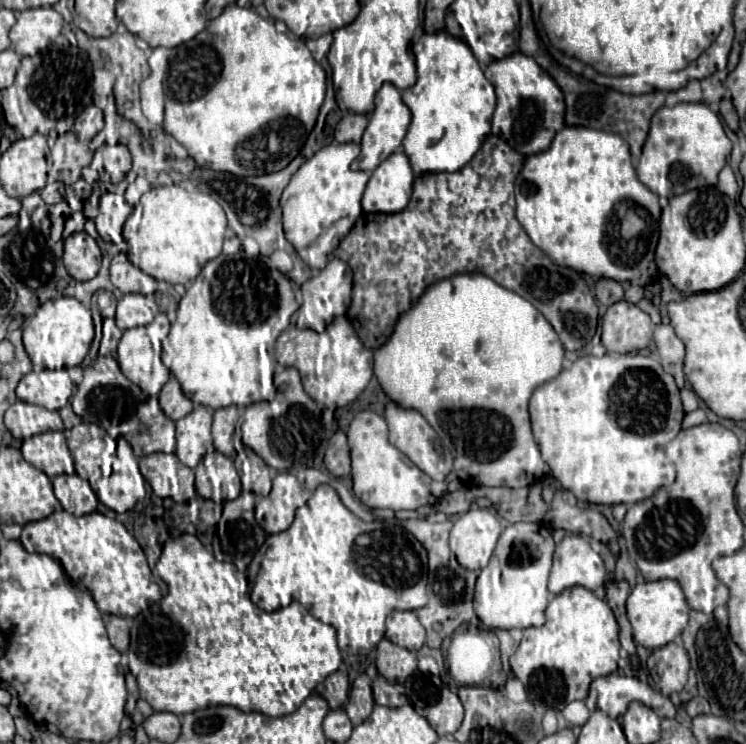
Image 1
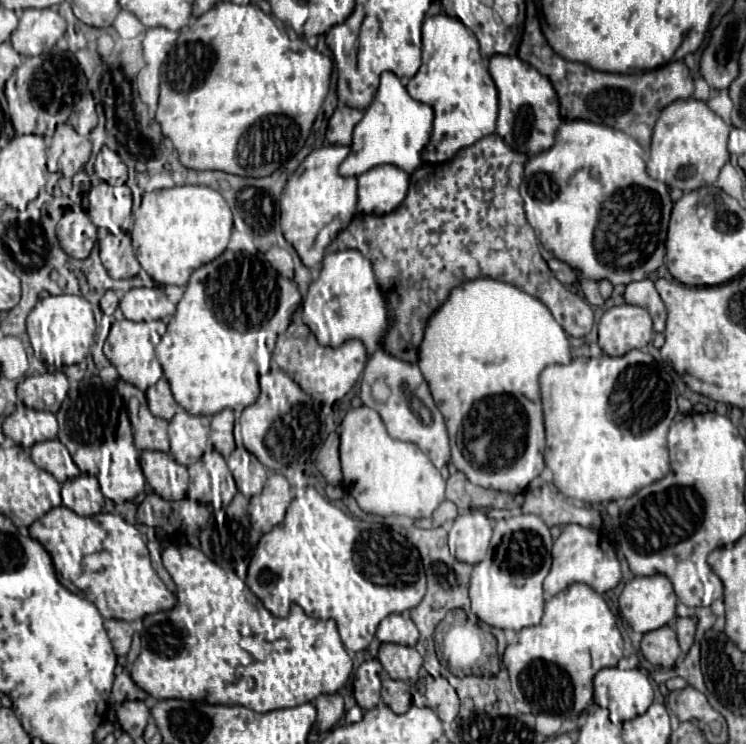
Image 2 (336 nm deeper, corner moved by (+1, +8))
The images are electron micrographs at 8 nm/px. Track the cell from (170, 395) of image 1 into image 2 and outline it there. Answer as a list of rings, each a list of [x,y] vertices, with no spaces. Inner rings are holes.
[[[164,377],[154,387],[150,387],[146,391],[146,397],[148,397],[150,411],[156,417],[162,417],[162,419],[170,421],[174,417],[174,413],[178,411],[178,403],[174,401],[170,385],[168,385],[168,381]]]

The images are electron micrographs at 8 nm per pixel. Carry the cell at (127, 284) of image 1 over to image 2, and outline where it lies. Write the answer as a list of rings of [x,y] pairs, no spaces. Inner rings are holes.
[[[106,235],[98,241],[100,259],[104,269],[112,279],[132,279],[140,271],[140,263],[130,245],[130,237],[122,235]]]

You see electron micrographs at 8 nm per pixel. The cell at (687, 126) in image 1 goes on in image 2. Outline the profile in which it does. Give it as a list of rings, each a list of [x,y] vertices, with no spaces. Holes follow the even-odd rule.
[[[674,101],[666,109],[662,109],[654,125],[646,171],[650,173],[650,177],[682,191],[694,191],[702,187],[702,183],[712,185],[722,165],[730,159],[728,133],[730,127],[704,101]]]

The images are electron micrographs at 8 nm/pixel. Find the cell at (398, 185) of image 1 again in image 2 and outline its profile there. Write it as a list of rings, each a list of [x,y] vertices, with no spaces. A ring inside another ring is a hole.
[[[378,165],[358,177],[358,209],[370,215],[394,211],[406,197],[408,173],[396,165]]]

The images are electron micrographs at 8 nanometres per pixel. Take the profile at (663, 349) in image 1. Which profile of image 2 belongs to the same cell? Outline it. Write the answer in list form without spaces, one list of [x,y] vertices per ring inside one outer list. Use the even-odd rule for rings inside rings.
[[[652,279],[630,283],[626,287],[624,299],[630,305],[644,307],[650,313],[652,321],[654,321],[654,333],[664,333],[664,327],[666,327],[666,307],[664,307],[658,291],[654,289],[654,281]]]

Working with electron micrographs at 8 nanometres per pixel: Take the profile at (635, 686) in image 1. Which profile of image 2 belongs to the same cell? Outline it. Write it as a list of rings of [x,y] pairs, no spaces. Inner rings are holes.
[[[602,669],[598,681],[608,681],[608,697],[622,721],[634,719],[652,705],[654,689],[640,669]]]

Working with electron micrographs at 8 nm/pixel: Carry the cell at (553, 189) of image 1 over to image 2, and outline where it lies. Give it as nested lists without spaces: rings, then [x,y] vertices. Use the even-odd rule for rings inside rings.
[[[579,119],[562,123],[554,145],[528,159],[520,195],[524,199],[526,219],[544,249],[550,251],[556,259],[568,263],[586,279],[608,279],[612,285],[628,285],[632,281],[646,279],[664,263],[664,241],[672,199],[664,183],[648,177],[638,141],[622,131],[606,127],[603,123]],[[564,181],[568,181],[568,185],[558,187],[554,197],[554,185]]]

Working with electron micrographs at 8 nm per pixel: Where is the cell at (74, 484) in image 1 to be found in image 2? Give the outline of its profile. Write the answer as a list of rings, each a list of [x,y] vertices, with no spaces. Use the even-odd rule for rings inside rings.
[[[80,475],[62,483],[62,505],[78,515],[96,515],[104,507],[98,479],[94,475]]]

